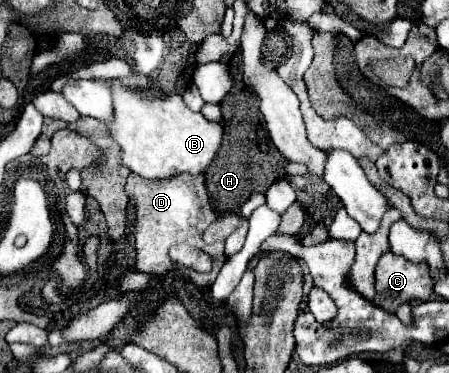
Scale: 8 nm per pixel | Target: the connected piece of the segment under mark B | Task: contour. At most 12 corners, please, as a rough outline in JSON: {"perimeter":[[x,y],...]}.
{"perimeter":[[115,80],[113,140],[143,178],[205,174],[223,126]]}

